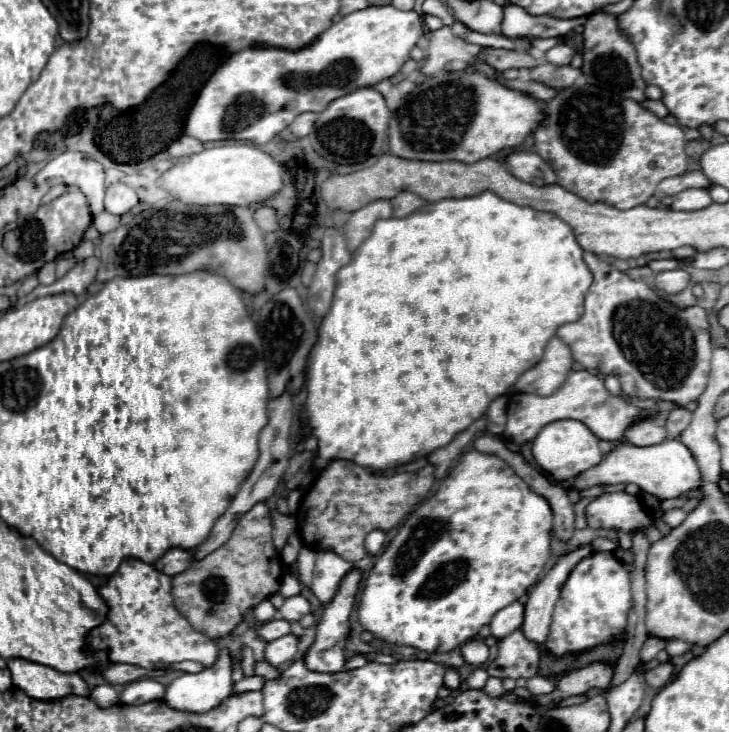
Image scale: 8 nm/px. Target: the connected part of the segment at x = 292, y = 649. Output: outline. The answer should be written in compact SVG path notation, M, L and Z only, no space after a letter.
M284 635L276 641L270 641L266 643L266 651L264 651L264 659L274 665L274 667L280 667L288 661L294 659L296 655L296 647L298 647L298 637L296 635Z

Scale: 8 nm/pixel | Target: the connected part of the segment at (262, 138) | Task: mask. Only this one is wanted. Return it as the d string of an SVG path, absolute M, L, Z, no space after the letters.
M380 5L344 15L316 41L298 51L278 47L242 49L218 67L204 85L184 131L202 143L238 139L264 145L300 113L320 113L346 93L390 79L410 59L410 51L422 33L420 13Z

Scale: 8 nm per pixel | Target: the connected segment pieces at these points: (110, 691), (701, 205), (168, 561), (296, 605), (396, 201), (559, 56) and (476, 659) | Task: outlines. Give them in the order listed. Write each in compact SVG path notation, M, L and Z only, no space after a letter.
M108 683L94 687L92 693L90 693L90 699L96 701L96 705L100 705L100 707L112 707L112 705L116 705L120 701L118 691Z
M686 189L678 195L674 195L672 209L676 209L676 211L698 211L698 209L706 209L710 203L712 203L712 197L708 191Z
M168 549L168 553L164 553L164 557L160 557L154 567L166 575L178 575L182 571L186 571L194 561L192 561L192 553L194 551L186 551L186 549Z
M296 595L296 597L286 599L284 605L278 611L280 611L282 619L286 619L286 621L298 621L306 613L310 613L310 603L302 595Z
M404 191L404 193L398 193L394 199L392 199L392 215L394 217L408 217L410 213L414 213L416 209L424 207L426 201L410 191Z
M566 43L556 45L556 47L552 47L552 49L546 53L546 59L548 59L550 63L554 63L554 65L570 65L572 57L574 57L574 49L572 49L570 45L566 45Z
M470 639L462 645L462 657L470 665L476 665L476 667L484 665L488 661L488 655L490 655L488 647L482 639Z

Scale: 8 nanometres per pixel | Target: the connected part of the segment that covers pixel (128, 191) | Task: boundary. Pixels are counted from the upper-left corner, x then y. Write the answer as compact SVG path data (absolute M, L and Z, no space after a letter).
M114 183L106 189L106 199L104 199L104 207L108 213L112 215L124 215L128 213L134 205L138 205L138 197L136 191L124 183Z

